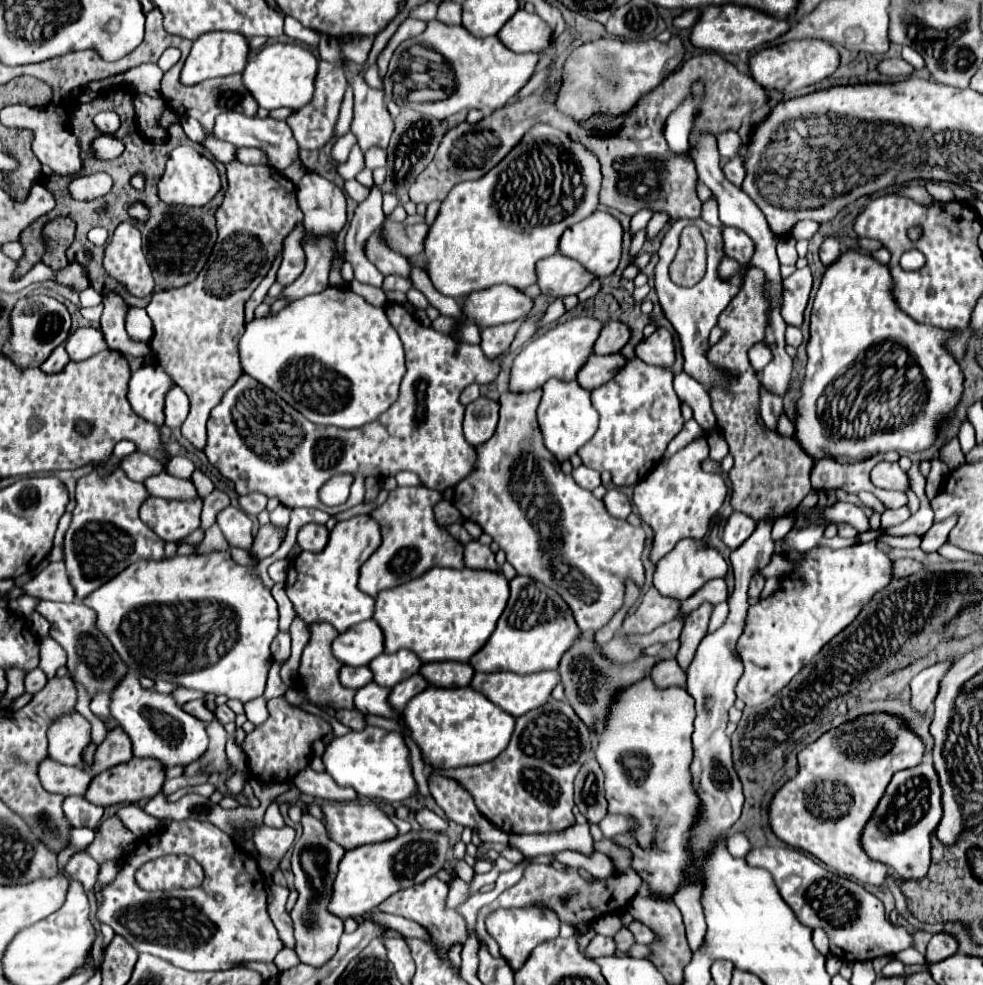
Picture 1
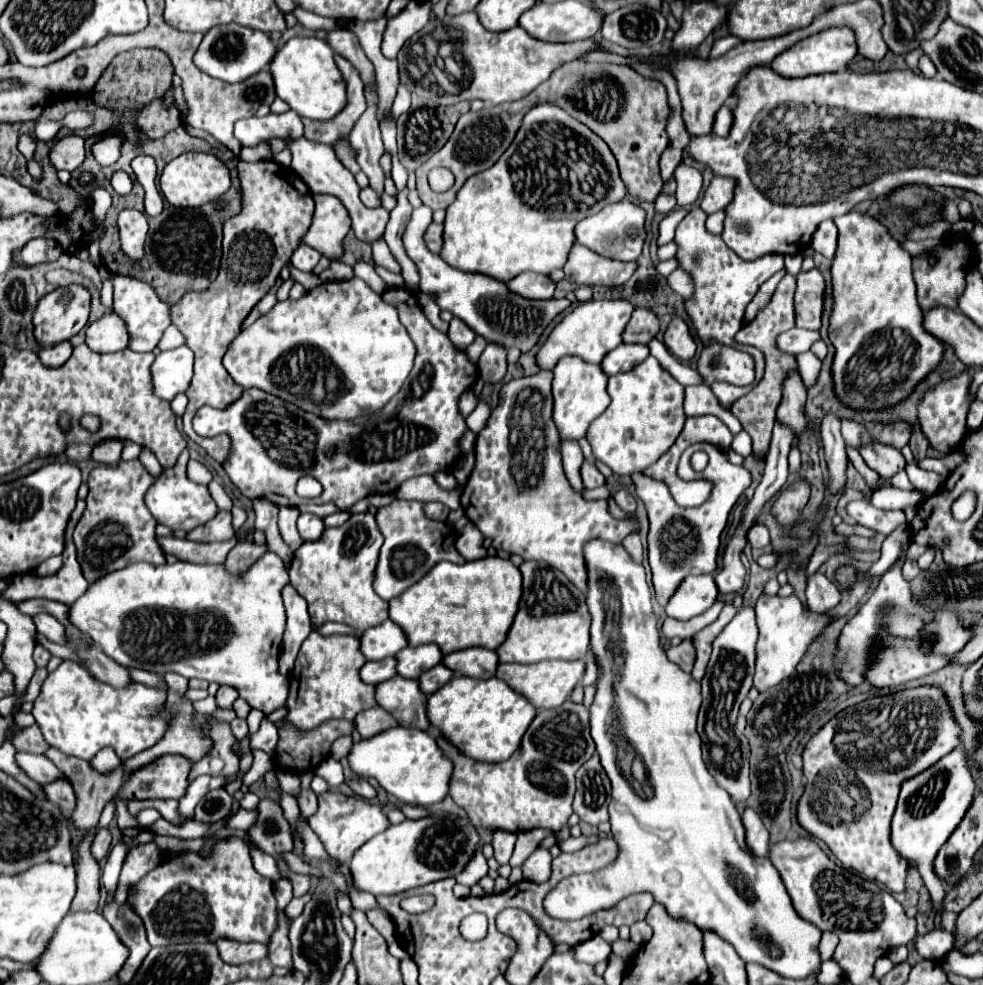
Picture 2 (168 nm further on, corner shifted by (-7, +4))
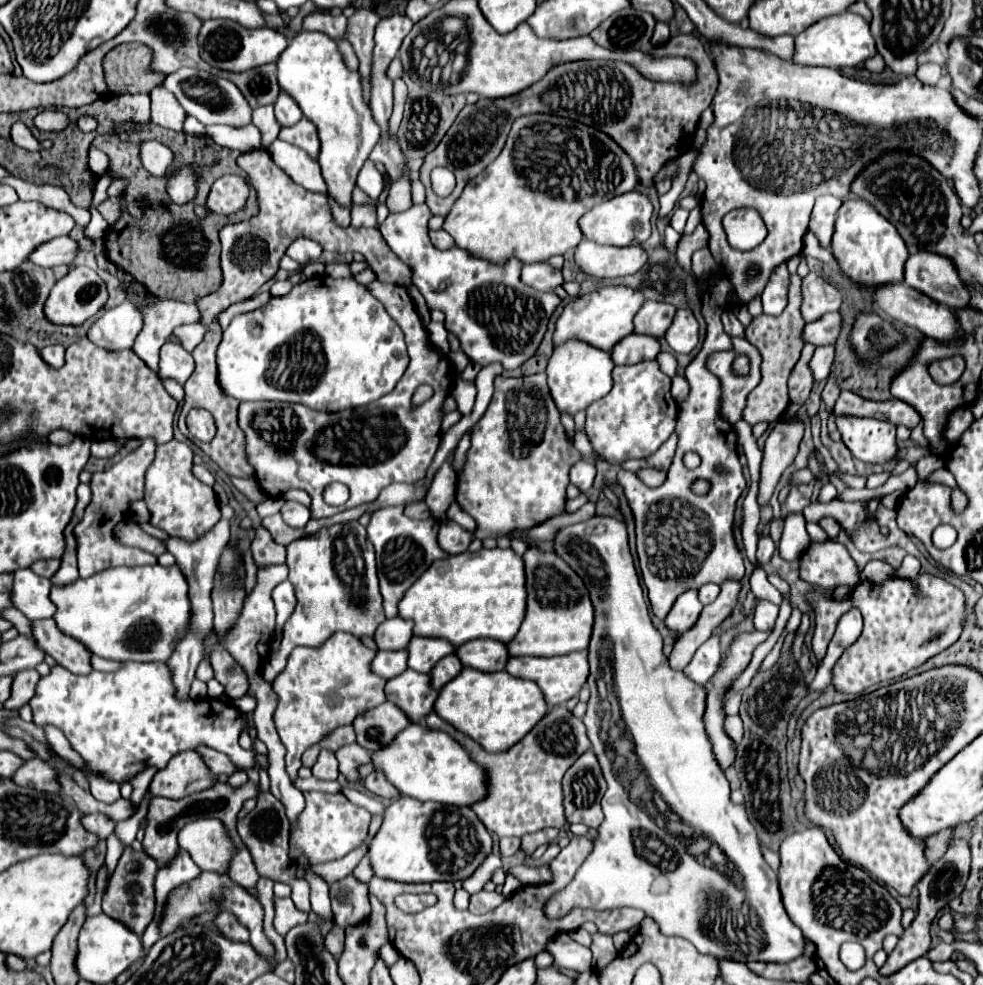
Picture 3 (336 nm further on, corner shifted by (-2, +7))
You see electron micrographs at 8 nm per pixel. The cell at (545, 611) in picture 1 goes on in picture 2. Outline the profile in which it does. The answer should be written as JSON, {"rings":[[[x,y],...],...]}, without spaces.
{"rings":[[[529,560],[523,562],[519,570],[523,574],[523,596],[507,640],[497,648],[499,662],[531,664],[541,660],[583,660],[589,650],[591,626],[585,592],[547,562]]]}

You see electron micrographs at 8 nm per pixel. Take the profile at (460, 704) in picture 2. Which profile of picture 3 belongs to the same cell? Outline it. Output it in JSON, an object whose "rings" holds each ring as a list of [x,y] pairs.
{"rings":[[[468,667],[440,689],[434,707],[434,713],[444,717],[458,731],[464,731],[470,739],[476,739],[488,753],[508,751],[508,747],[518,743],[546,711],[548,705],[536,683],[512,677],[506,671],[482,673]]]}

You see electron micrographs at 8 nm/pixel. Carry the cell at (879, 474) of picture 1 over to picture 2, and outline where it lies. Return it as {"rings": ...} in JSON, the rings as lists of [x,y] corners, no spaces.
{"rings":[[[871,442],[871,444],[861,446],[859,454],[863,456],[865,464],[883,478],[891,478],[893,474],[905,468],[905,458],[901,450],[881,444],[881,442]]]}

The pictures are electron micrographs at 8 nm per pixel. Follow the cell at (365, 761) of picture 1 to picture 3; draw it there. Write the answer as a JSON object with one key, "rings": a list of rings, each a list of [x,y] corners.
{"rings":[[[410,723],[392,745],[372,753],[372,765],[382,771],[386,779],[398,789],[400,795],[418,801],[438,801],[448,805],[470,805],[474,799],[484,797],[486,775],[470,755],[444,731],[432,731],[420,723]]]}

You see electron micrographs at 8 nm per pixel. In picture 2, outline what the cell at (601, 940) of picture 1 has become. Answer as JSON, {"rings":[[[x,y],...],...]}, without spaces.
{"rings":[[[597,934],[593,938],[589,938],[587,942],[581,942],[573,948],[573,954],[575,954],[575,960],[577,962],[585,962],[585,964],[591,964],[595,966],[597,962],[603,962],[609,958],[611,954],[611,946]]]}

